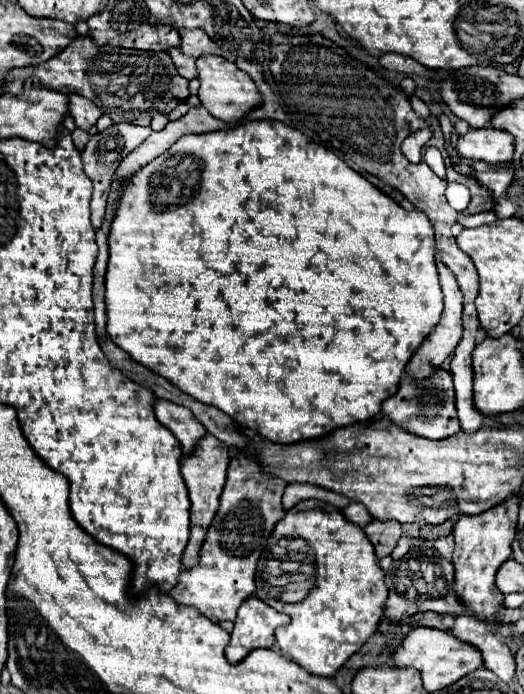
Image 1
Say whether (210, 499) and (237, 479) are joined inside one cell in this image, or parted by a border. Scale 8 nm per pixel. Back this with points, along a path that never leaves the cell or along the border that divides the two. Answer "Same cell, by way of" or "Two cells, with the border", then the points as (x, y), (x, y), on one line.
Two cells, with the border (205, 539), (209, 526), (212, 524), (217, 510), (220, 508), (220, 499), (227, 481), (227, 472), (232, 453)

